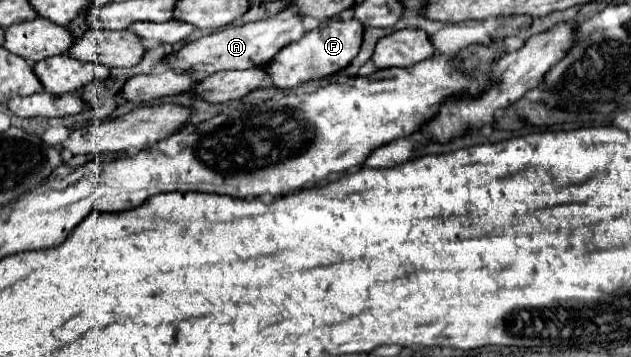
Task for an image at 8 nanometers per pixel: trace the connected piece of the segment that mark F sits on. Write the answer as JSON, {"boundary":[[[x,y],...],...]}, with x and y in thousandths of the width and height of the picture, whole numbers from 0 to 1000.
{"boundary":[[[563,48],[521,53],[518,64],[506,70],[502,81],[490,87],[477,115],[448,132],[436,154],[436,165],[429,165],[429,182],[423,182],[423,199],[429,199],[429,210],[433,210],[433,238],[455,249],[455,244],[468,244],[483,227],[518,216],[525,204],[547,193],[572,137],[575,87],[578,87],[575,64],[569,64]]]}

